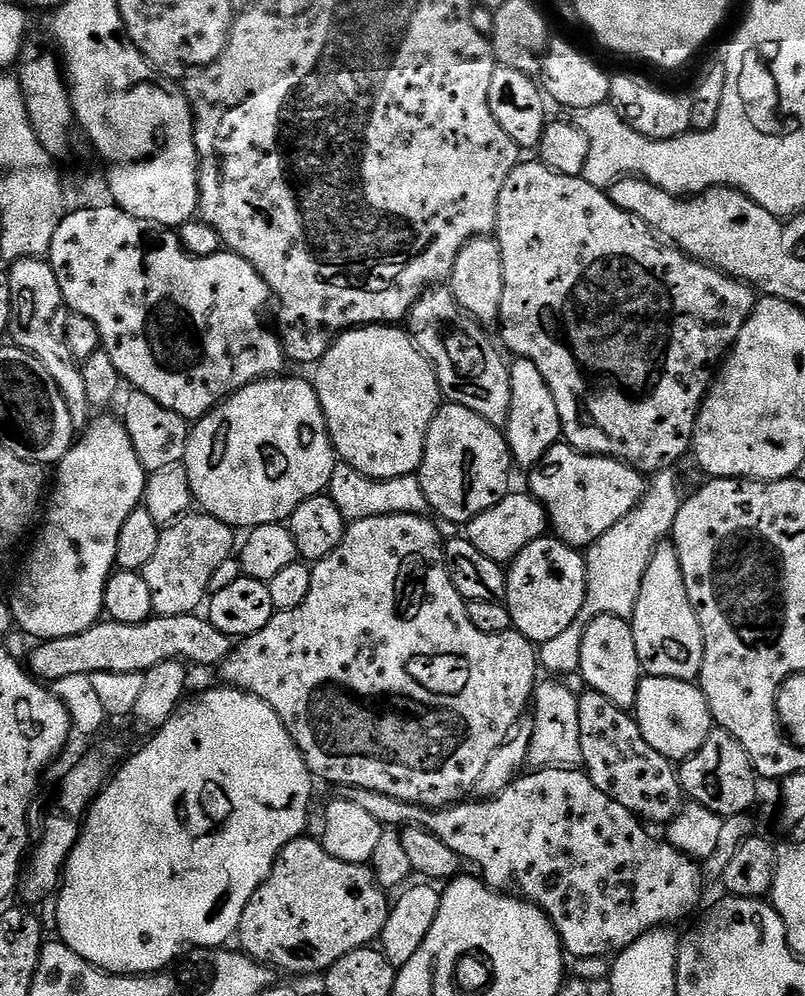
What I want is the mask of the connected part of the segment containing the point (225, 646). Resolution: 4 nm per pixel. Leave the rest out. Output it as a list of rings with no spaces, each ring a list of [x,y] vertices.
[[[200,614],[153,615],[151,620],[137,624],[104,618],[94,626],[82,630],[82,634],[37,643],[26,657],[26,668],[41,682],[68,680],[71,676],[89,678],[99,672],[124,675],[144,673],[154,666],[165,664],[167,660],[183,660],[189,665],[201,664],[208,668],[211,664],[223,664],[232,653],[233,647],[233,637],[222,634],[222,630],[218,630]]]

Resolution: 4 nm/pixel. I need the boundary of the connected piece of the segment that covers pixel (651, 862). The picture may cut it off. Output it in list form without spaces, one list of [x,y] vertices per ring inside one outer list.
[[[575,768],[532,770],[527,774],[517,776],[514,783],[506,786],[506,790],[502,790],[495,798],[472,798],[467,802],[449,804],[446,808],[423,808],[417,804],[407,804],[398,798],[390,798],[390,794],[382,794],[378,790],[366,790],[358,786],[341,787],[338,796],[339,799],[346,802],[354,802],[354,806],[362,806],[362,810],[367,810],[371,816],[378,818],[380,824],[385,826],[417,824],[419,828],[425,828],[430,834],[442,838],[442,842],[446,842],[446,846],[450,846],[450,850],[454,850],[454,854],[458,854],[461,861],[468,863],[469,860],[470,863],[477,864],[480,867],[481,873],[479,872],[479,875],[489,888],[497,890],[515,889],[523,899],[531,900],[532,903],[537,904],[550,918],[550,922],[560,936],[561,944],[564,945],[565,953],[572,958],[585,960],[595,956],[611,957],[613,954],[622,951],[626,946],[630,946],[638,938],[642,938],[642,934],[646,934],[651,928],[675,925],[675,920],[680,920],[687,912],[694,911],[696,903],[704,896],[706,873],[703,867],[697,861],[690,859],[689,856],[684,856],[678,850],[674,850],[674,846],[670,846],[667,839],[660,838],[660,841],[656,841],[644,829],[647,827],[642,823],[639,816],[634,815],[630,810],[626,810],[626,806],[618,806],[618,802],[614,802],[614,798],[606,798],[606,794],[602,794],[602,790],[598,790],[598,786],[594,786],[594,782],[590,782],[588,773],[583,770]]]

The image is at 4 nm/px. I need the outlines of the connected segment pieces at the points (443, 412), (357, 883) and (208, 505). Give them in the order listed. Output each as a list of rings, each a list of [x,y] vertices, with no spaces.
[[[448,402],[438,409],[434,422],[430,422],[430,430],[424,443],[424,457],[420,463],[420,485],[426,494],[429,509],[441,520],[449,520],[455,524],[466,526],[478,514],[490,510],[501,498],[509,495],[508,483],[514,473],[512,452],[508,448],[507,435],[497,425],[486,422],[474,410],[466,410],[462,402]]]
[[[305,834],[280,851],[266,882],[262,882],[254,898],[246,902],[238,933],[239,947],[244,955],[273,970],[281,968],[300,976],[312,976],[315,972],[323,974],[338,962],[338,958],[346,958],[346,954],[354,950],[375,945],[386,926],[390,907],[389,893],[380,887],[368,864],[342,862],[326,851],[319,839],[311,840],[310,836]]]
[[[277,374],[275,376],[265,376],[258,380],[253,380],[242,390],[238,390],[233,396],[227,396],[223,402],[217,404],[212,411],[191,425],[188,434],[188,445],[186,454],[182,461],[185,470],[190,474],[190,490],[192,499],[203,511],[209,512],[214,518],[226,522],[234,530],[251,530],[258,526],[267,524],[284,524],[292,517],[294,510],[306,502],[306,498],[314,498],[321,495],[327,489],[330,478],[334,474],[334,466],[338,463],[336,451],[332,448],[332,439],[326,426],[326,418],[322,414],[322,406],[318,402],[318,394],[311,383],[299,380],[296,376],[289,374]]]

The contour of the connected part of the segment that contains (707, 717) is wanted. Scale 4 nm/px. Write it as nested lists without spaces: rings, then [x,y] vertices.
[[[645,675],[638,686],[636,725],[642,730],[642,738],[658,754],[673,762],[683,762],[694,755],[712,733],[714,721],[704,691],[695,683],[674,678]]]

